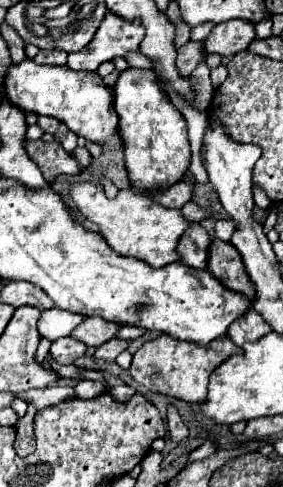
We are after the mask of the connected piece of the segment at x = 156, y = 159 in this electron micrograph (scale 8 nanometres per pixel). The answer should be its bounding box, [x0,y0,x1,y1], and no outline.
[113,68,191,192]

